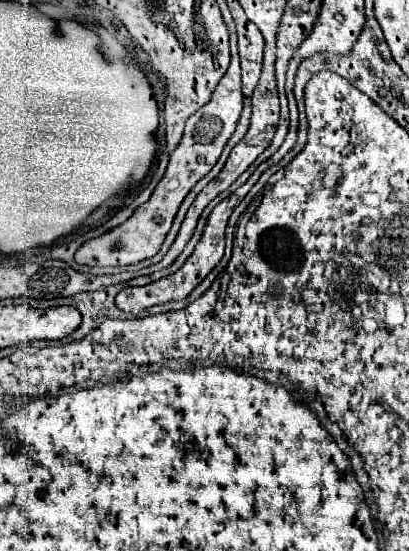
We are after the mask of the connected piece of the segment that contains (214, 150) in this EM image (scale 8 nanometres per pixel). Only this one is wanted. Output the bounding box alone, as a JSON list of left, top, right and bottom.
[123,64,243,266]

